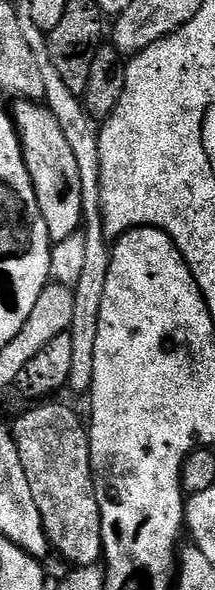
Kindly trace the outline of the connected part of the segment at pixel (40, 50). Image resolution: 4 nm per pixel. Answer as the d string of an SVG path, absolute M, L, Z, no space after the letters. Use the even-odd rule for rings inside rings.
M29 18L21 19L21 34L25 34L25 42L29 42L29 50L33 50L33 58L37 58L37 67L41 69L41 79L45 85L45 107L61 122L61 131L65 133L65 138L69 146L73 149L73 159L77 162L77 175L81 178L81 210L83 211L83 223L81 225L81 235L85 242L85 262L81 262L81 278L73 285L73 322L69 329L69 335L73 342L73 363L69 369L69 382L67 388L70 391L90 393L91 383L93 382L93 350L97 350L97 322L101 318L101 301L105 298L105 278L109 278L109 262L111 261L112 245L103 229L103 149L97 131L96 121L91 119L91 115L80 97L65 86L61 74L57 74L57 66L53 66L51 55L47 49L47 36Z

